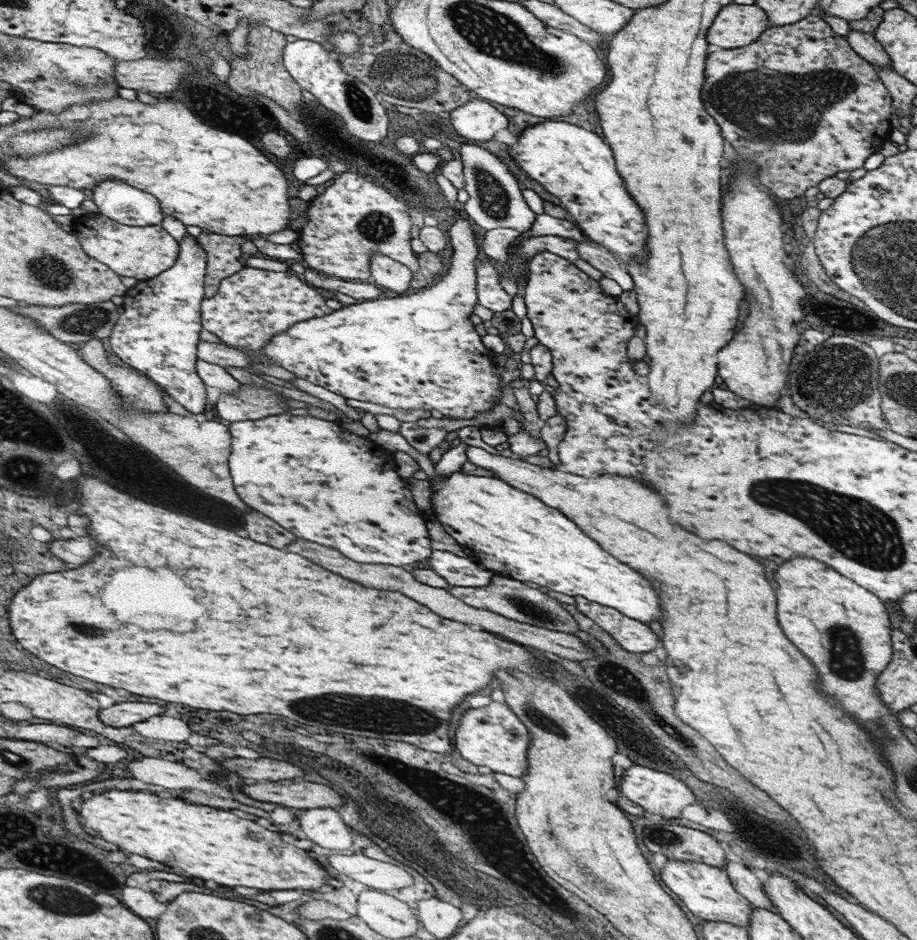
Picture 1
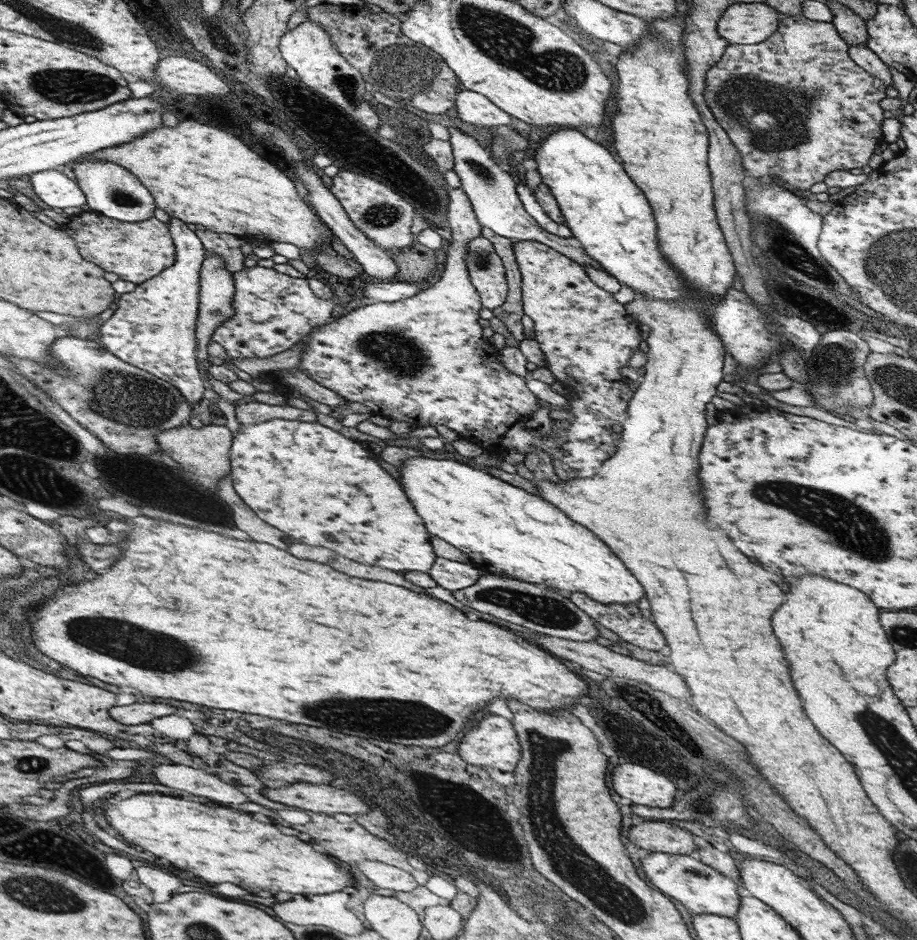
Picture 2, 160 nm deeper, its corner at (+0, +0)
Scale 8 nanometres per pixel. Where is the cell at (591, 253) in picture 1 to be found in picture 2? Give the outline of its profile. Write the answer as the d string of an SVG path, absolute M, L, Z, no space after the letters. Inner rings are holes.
M448 127L450 133L449 143L453 152L453 170L461 180L461 189L471 199L472 208L481 225L496 232L503 238L515 241L534 240L546 244L564 256L571 257L573 261L579 261L581 265L590 265L602 269L601 264L592 260L580 246L580 242L563 238L547 232L541 227L533 216L530 216L523 207L522 201L516 192L516 182L512 175L501 169L490 156L489 149L478 147L477 140L458 128Z

